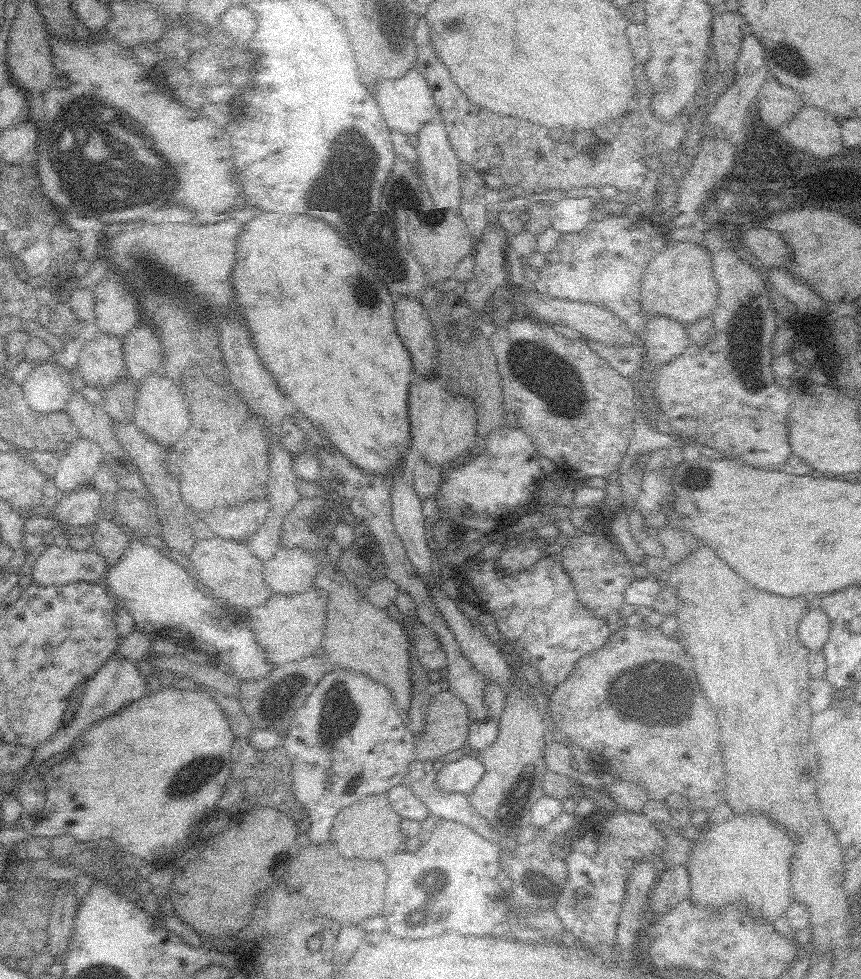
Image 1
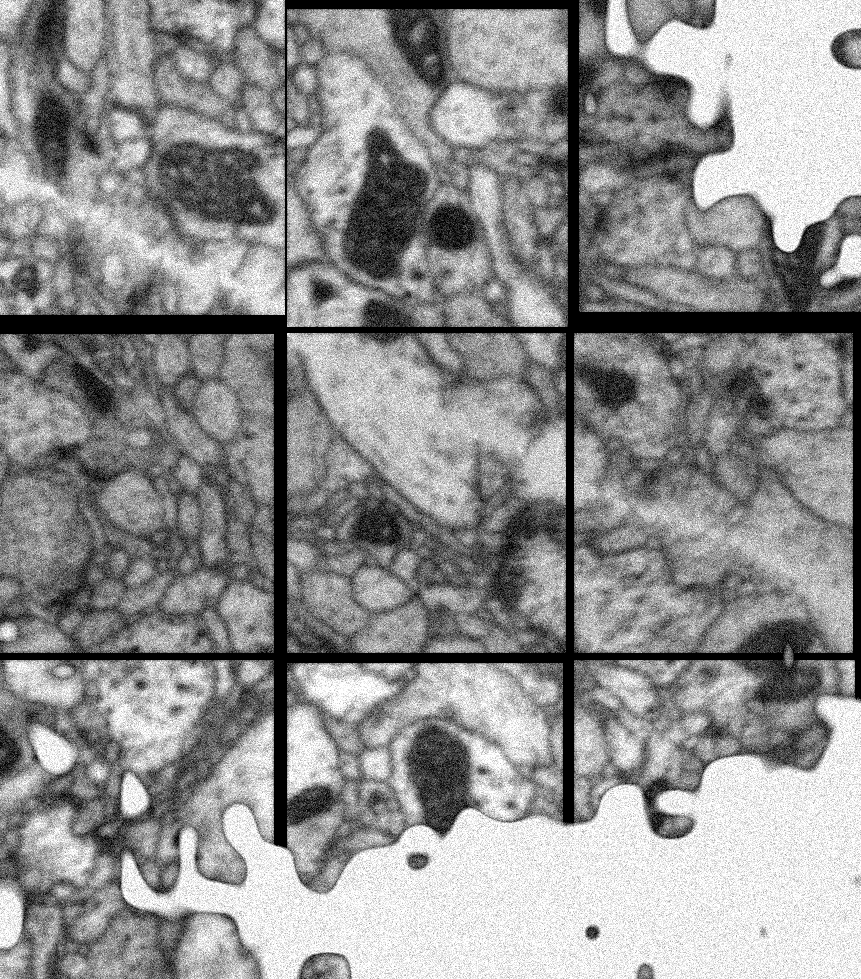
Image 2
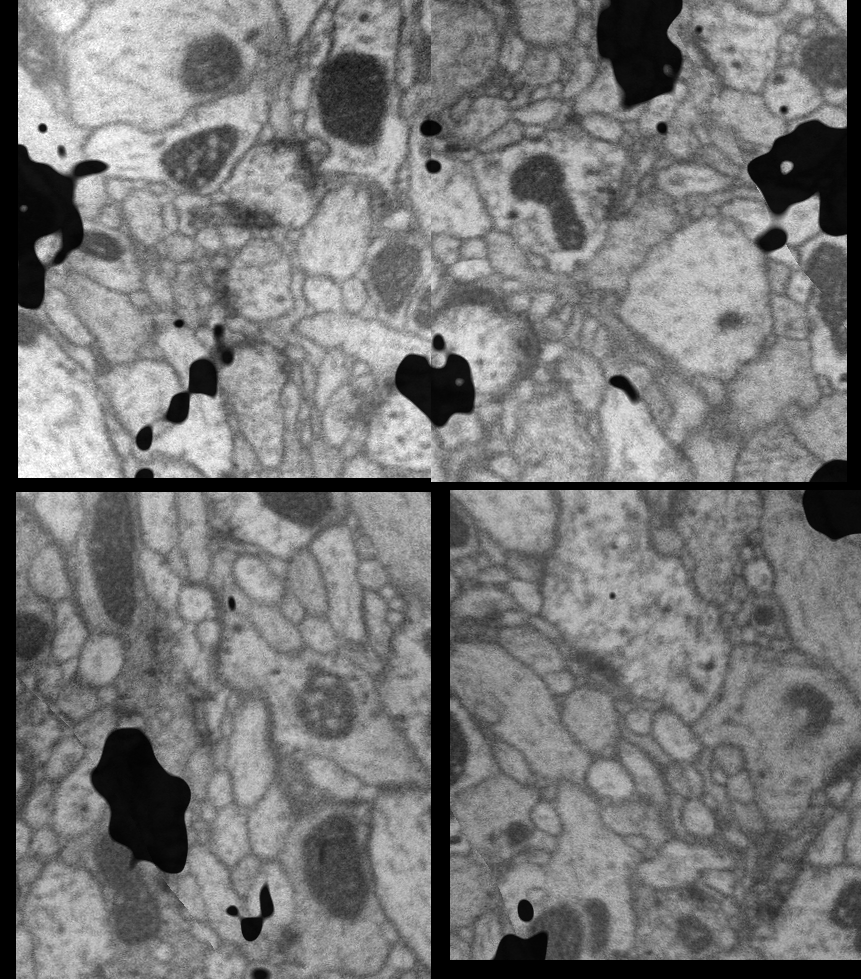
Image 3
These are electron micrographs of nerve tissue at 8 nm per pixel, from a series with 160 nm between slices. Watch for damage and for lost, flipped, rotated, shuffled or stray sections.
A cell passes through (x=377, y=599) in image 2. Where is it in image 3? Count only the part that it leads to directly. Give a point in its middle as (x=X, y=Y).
(x=791, y=94)

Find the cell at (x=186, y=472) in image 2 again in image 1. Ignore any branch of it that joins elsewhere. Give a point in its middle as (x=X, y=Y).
(x=83, y=455)

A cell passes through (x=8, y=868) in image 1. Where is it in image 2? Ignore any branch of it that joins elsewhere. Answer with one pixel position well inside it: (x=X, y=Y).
(x=110, y=898)

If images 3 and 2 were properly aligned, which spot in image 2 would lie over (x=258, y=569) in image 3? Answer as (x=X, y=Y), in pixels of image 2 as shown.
(x=203, y=73)

